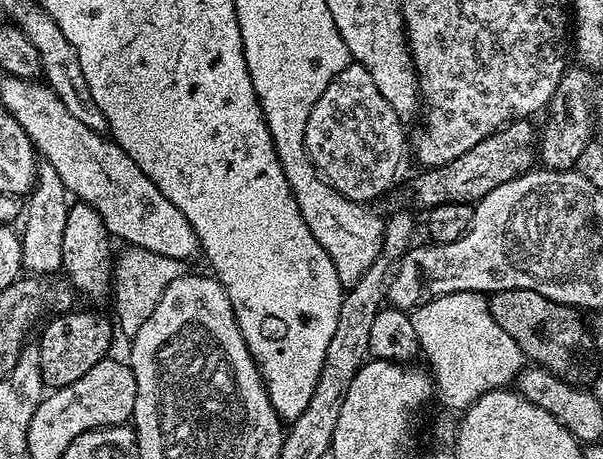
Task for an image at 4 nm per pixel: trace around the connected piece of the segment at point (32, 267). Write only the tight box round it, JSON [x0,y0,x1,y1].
[21,163,69,274]

